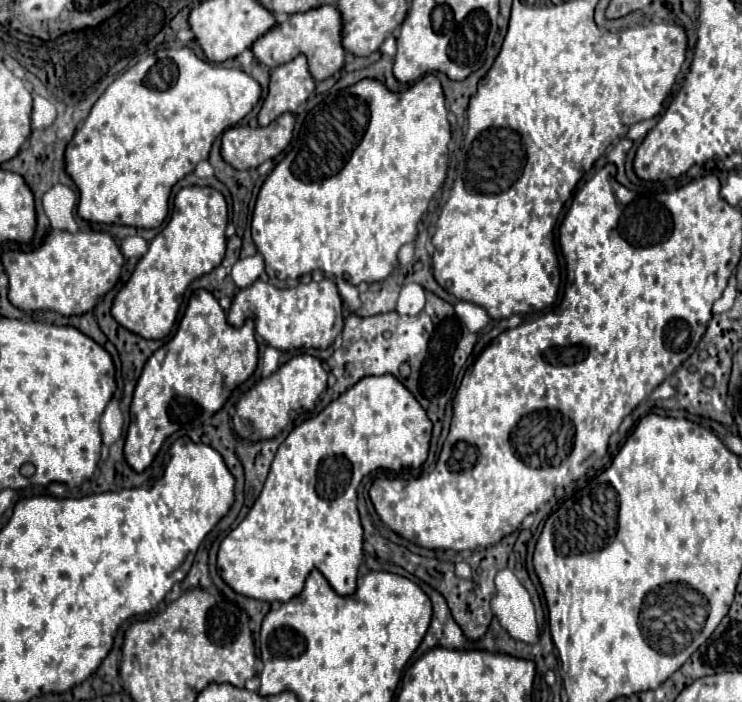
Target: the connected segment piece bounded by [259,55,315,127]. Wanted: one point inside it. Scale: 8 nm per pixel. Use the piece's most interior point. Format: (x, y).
(291, 84)

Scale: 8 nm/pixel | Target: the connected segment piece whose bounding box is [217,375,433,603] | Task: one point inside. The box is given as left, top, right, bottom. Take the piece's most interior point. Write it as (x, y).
(306, 518)

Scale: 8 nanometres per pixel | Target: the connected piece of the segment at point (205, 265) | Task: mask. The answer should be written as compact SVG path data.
M181 189L175 195L175 207L167 227L151 241L149 251L137 263L131 279L117 293L111 307L115 321L145 339L165 339L177 321L187 287L221 265L227 243L227 219L227 201L217 189Z

